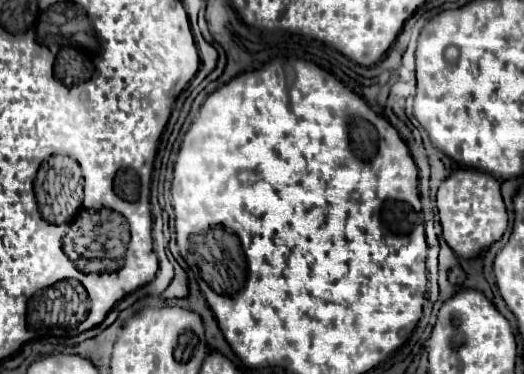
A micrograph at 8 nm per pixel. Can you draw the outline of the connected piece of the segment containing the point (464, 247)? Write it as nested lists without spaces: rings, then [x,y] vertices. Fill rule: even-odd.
[[[460,168],[448,176],[436,194],[436,208],[442,224],[442,238],[460,258],[474,258],[502,238],[508,226],[506,206],[500,196],[500,182],[480,170]]]

